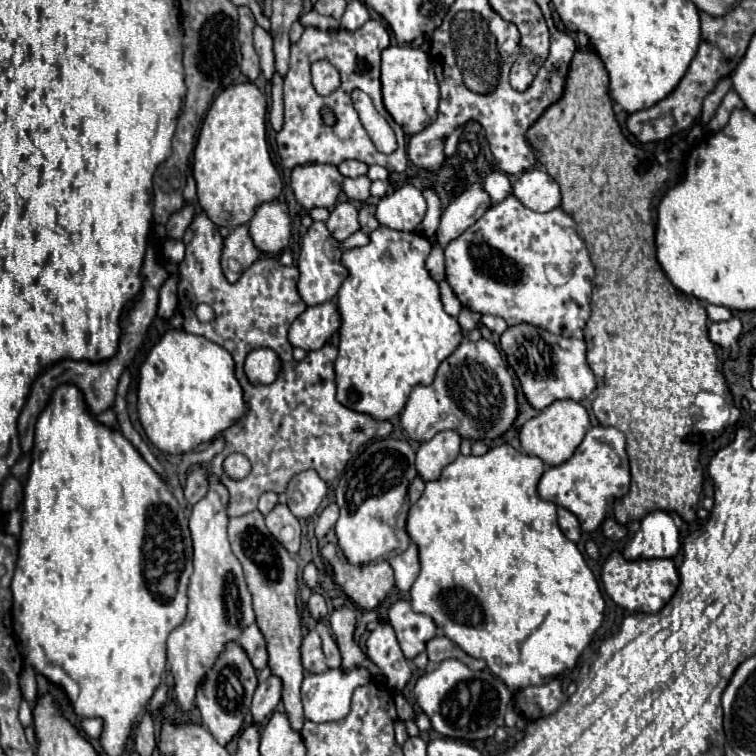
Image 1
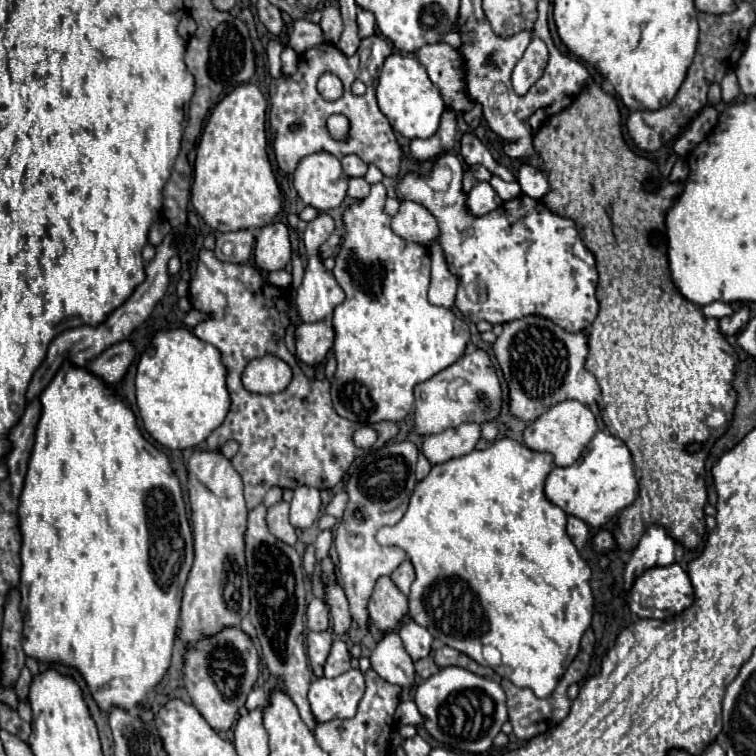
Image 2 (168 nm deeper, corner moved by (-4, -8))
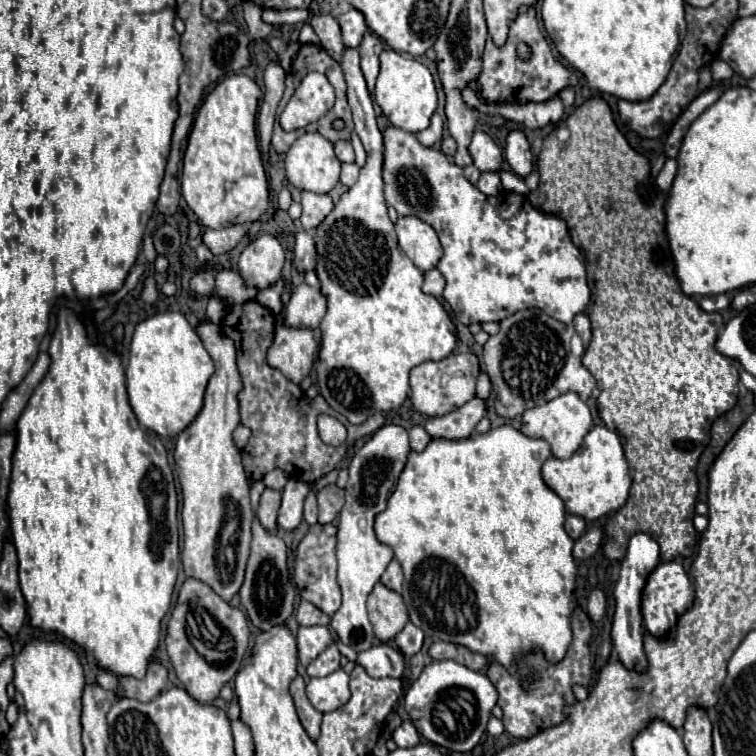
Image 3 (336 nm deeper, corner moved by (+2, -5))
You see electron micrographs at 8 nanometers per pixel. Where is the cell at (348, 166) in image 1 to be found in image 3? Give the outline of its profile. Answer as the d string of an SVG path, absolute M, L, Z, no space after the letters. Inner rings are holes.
M340 139L340 143L334 143L334 149L336 149L336 157L338 157L342 163L352 163L352 161L354 161L354 149L352 149L350 141Z

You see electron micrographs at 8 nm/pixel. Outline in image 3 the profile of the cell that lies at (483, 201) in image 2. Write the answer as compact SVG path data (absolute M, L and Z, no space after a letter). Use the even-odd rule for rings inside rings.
M486 171L480 175L476 187L484 193L484 195L498 195L502 189L502 181L500 181L500 173L498 171Z

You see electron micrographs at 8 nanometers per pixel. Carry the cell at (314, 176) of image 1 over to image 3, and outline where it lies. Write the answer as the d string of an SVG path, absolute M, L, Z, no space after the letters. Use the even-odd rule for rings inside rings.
M320 133L300 135L286 153L286 177L304 191L328 193L340 179L334 147Z

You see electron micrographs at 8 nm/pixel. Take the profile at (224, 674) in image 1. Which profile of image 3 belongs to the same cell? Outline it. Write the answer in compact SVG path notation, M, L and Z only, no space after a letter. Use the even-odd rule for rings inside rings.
M186 579L182 583L176 607L172 609L166 627L166 651L178 679L196 701L212 703L218 697L220 687L234 679L242 667L248 637L250 629L242 609L236 609L220 599L212 587L198 579Z

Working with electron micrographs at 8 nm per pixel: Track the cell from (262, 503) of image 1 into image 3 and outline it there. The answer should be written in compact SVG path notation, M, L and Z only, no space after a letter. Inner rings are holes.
M276 469L276 471L270 471L268 475L264 475L264 485L266 487L270 487L270 489L276 489L276 491L280 491L284 485L286 485L286 481L288 481L288 477L284 475L284 471L280 471L280 469Z

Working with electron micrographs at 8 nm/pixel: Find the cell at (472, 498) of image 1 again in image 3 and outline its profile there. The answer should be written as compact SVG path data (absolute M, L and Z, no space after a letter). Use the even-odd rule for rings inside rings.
M500 425L486 433L470 435L466 439L430 439L428 447L424 451L410 451L408 461L404 465L404 471L400 473L400 479L396 483L396 491L390 495L388 505L382 513L376 515L374 529L380 543L390 545L394 551L394 557L400 561L404 571L404 589L402 597L408 607L410 621L424 631L424 635L440 641L450 641L456 645L464 645L470 651L482 653L498 663L502 663L510 673L516 671L514 659L532 651L534 647L542 649L546 659L550 663L558 663L572 641L572 629L570 629L570 615L576 607L576 565L572 557L572 545L574 541L564 531L564 501L544 483L542 479L542 463L550 457L550 445L546 439L534 439L524 435L522 431L514 429L512 425Z

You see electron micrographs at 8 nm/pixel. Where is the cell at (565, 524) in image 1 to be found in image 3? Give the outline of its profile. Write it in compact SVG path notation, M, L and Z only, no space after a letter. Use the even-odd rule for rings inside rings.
M566 515L566 533L572 539L578 539L586 531L586 521L578 515Z

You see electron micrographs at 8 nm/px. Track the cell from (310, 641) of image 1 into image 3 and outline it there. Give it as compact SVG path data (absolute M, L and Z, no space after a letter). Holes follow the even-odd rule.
M314 625L314 627L300 627L298 629L298 659L300 665L306 667L314 661L328 645L334 643L334 637L328 627Z

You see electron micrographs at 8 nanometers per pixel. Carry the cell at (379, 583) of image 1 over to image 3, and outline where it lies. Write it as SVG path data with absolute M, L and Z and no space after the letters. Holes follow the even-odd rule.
M376 583L368 597L368 613L374 633L382 643L392 641L408 623L408 611L402 595L390 591L382 583Z

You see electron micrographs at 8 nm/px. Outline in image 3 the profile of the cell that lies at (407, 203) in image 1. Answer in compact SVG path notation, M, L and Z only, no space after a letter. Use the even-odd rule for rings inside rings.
M400 217L396 223L396 233L402 251L422 273L436 267L442 257L442 247L436 231L428 223L418 217Z

